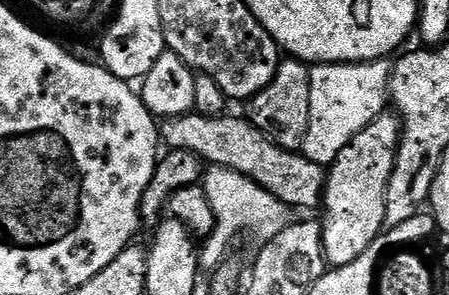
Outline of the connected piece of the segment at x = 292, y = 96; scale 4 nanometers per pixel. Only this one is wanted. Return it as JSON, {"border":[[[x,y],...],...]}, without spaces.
{"border":[[[292,57],[284,58],[278,67],[277,75],[269,87],[263,89],[249,103],[249,120],[260,131],[270,135],[271,141],[283,149],[300,152],[305,143],[309,125],[309,102],[311,91],[310,68]]]}

